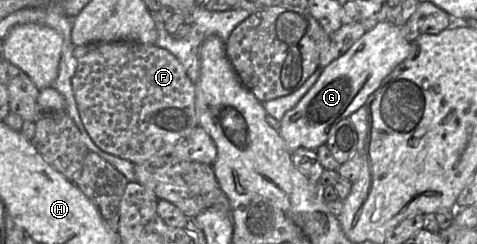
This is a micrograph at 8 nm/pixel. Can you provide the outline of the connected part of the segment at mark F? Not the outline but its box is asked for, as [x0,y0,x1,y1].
[72,41,199,164]

